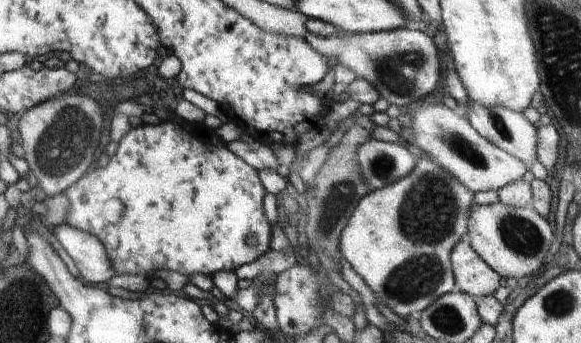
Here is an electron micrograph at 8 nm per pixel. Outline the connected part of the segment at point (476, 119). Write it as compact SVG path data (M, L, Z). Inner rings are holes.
M468 103L469 123L481 137L489 140L489 143L506 151L509 155L517 157L529 170L537 158L537 129L530 123L523 113L515 113L503 105L493 107L481 107L479 103Z

